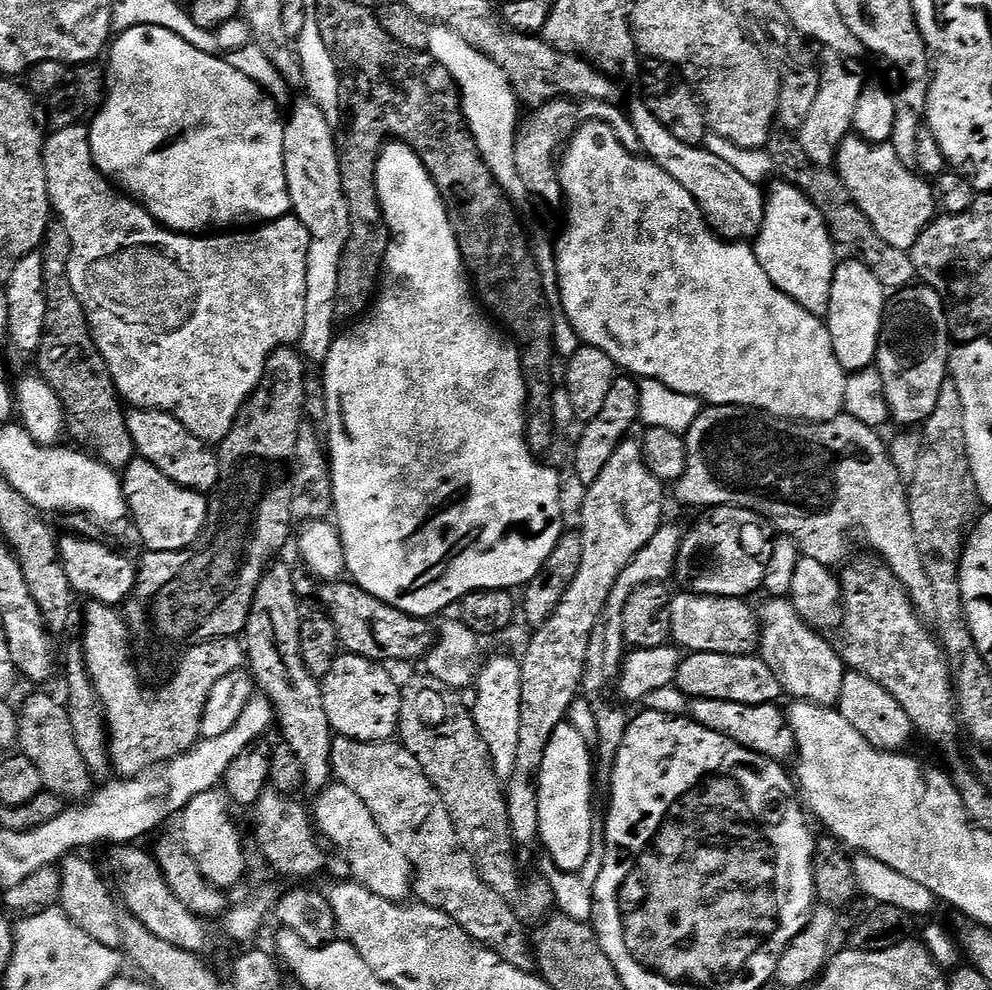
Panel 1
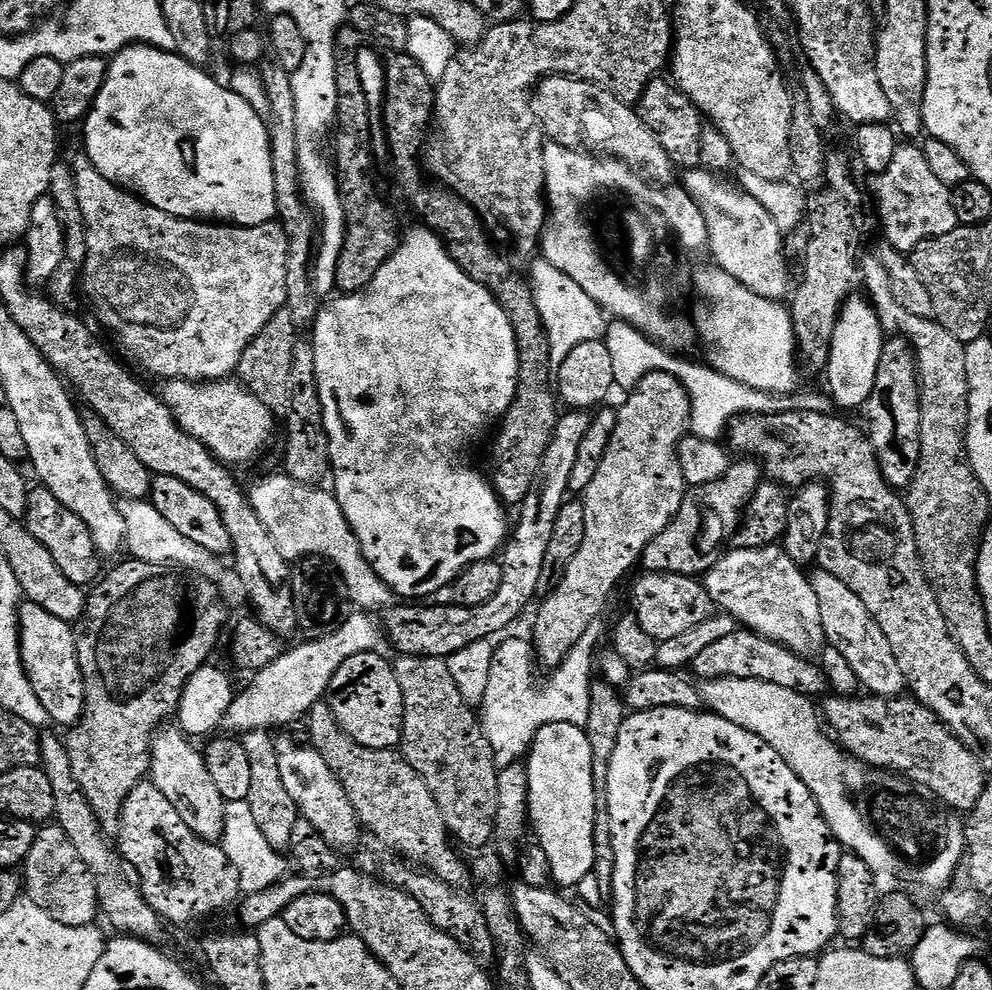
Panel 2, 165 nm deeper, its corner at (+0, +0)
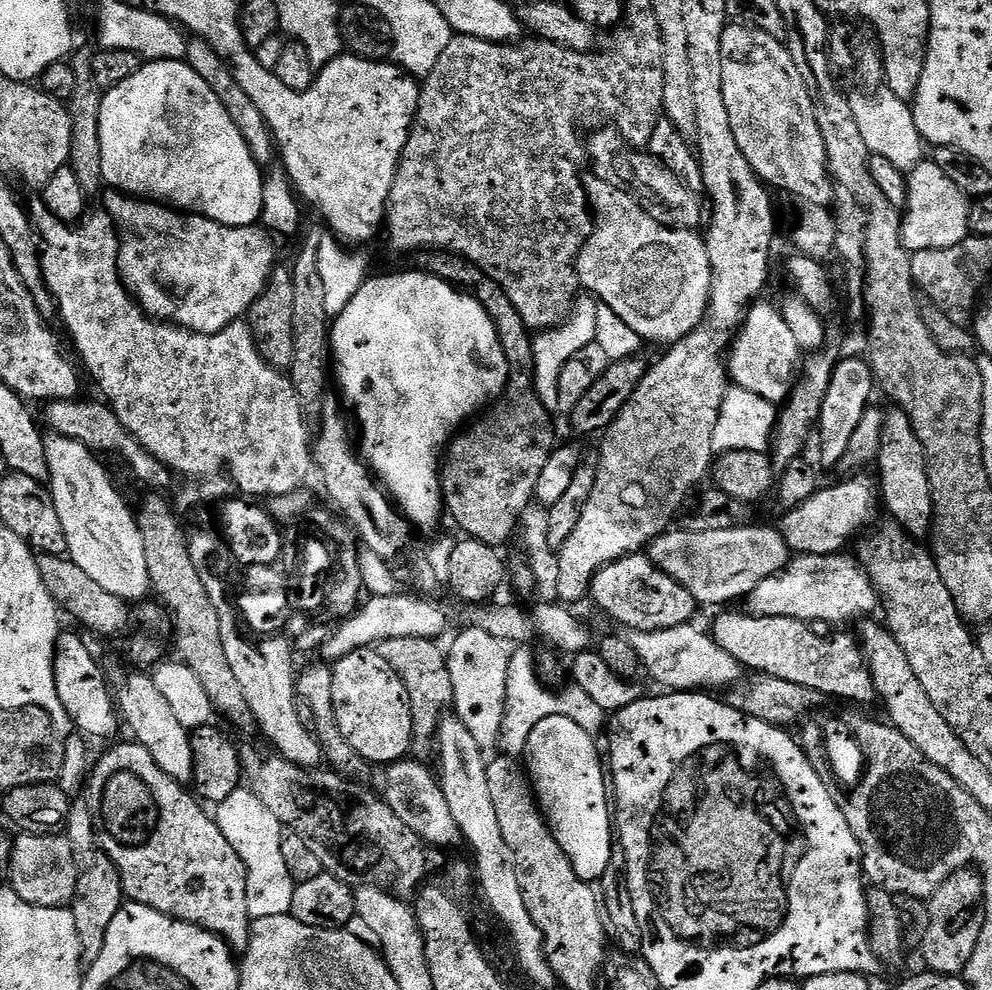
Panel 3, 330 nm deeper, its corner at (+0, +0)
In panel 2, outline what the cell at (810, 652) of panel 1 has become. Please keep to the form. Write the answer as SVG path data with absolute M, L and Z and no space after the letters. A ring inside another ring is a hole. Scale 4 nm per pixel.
M736 546L733 549L733 552L725 551L702 577L713 605L721 613L735 617L737 625L747 631L778 642L799 656L819 657L826 641L822 630L822 610L818 610L818 594L814 594L809 573L792 561L780 546Z

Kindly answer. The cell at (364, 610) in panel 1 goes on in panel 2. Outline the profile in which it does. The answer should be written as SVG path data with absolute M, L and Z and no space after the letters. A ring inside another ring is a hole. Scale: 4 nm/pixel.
M568 410L565 413L565 416L563 413L557 419L550 446L546 446L546 454L542 454L542 462L538 465L538 474L534 474L534 486L530 486L530 494L526 494L518 506L520 517L517 520L515 517L511 525L506 551L502 556L504 581L502 586L498 586L498 594L494 594L490 602L482 602L482 606L473 608L439 602L400 602L389 607L383 613L382 627L387 639L392 639L397 653L441 658L453 656L458 654L458 650L466 650L466 646L471 646L473 642L492 640L507 633L507 628L527 610L528 603L537 599L546 546L550 546L550 537L558 523L558 510L562 510L564 501L569 499L570 473L578 463L578 450L582 450L582 438L586 438L586 430L590 430L593 417L593 413L588 410Z

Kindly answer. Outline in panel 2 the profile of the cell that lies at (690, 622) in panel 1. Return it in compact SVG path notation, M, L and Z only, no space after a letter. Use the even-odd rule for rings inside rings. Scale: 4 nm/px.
M644 572L632 588L631 611L642 622L642 628L650 638L669 640L685 630L691 630L706 618L714 615L714 605L710 594L697 577L670 574L669 572Z

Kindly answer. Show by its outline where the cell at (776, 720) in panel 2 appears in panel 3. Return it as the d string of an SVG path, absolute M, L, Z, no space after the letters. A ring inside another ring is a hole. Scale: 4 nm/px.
M689 622L668 630L633 631L630 639L634 650L638 650L638 658L642 658L645 673L649 677L652 675L664 687L661 689L678 692L716 690L712 688L728 690L741 683L742 669L739 662L730 658L722 646L715 644L705 629L703 632L694 625L695 623Z

